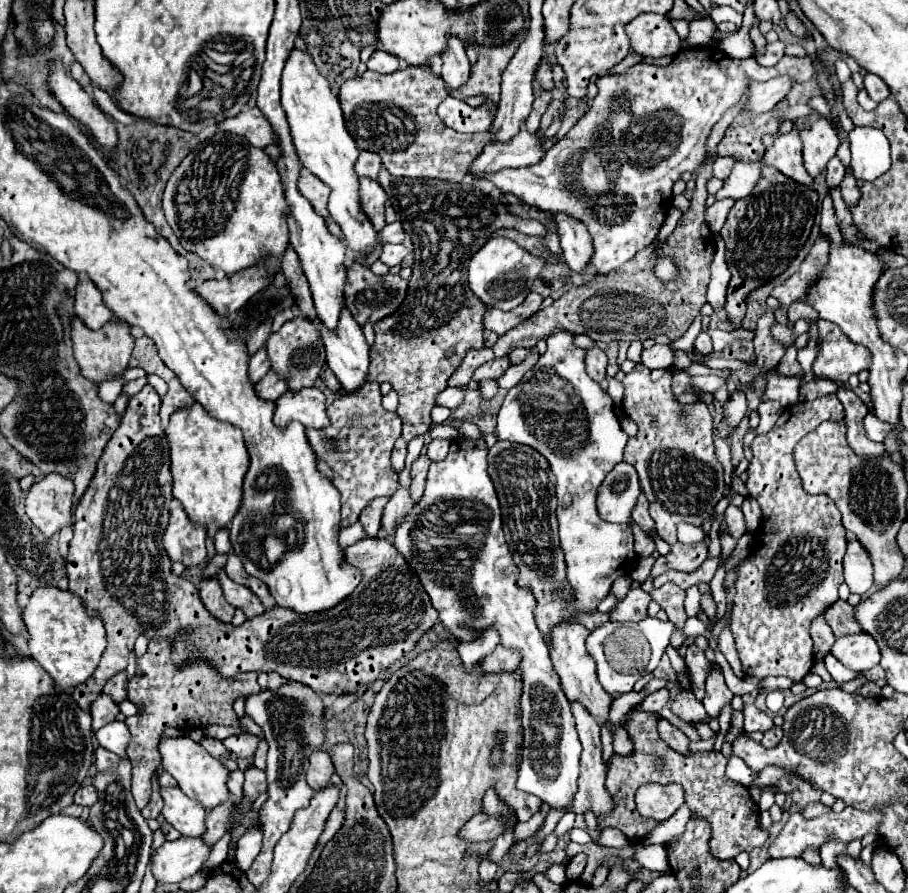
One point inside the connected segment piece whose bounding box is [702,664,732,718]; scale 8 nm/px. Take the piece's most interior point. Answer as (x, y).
(717, 696)

